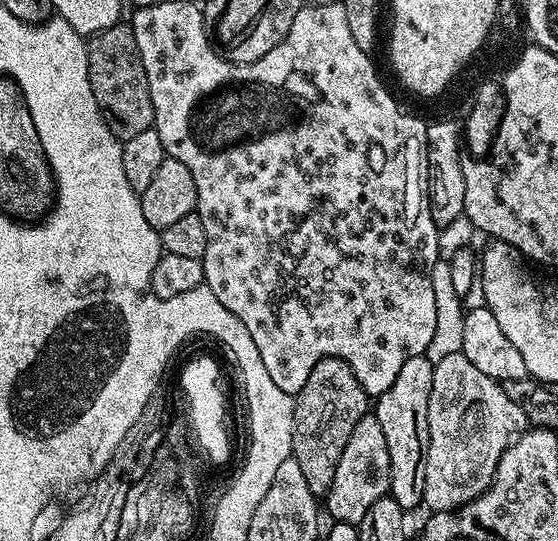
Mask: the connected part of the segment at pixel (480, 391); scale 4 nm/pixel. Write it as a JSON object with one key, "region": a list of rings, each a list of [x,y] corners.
{"region":[[[463,353],[447,355],[434,362],[432,395],[428,395],[428,467],[424,467],[424,495],[427,510],[449,513],[459,505],[474,501],[494,481],[496,467],[507,447],[528,425],[528,414],[506,394],[499,382],[493,381],[484,371],[468,363]]]}

